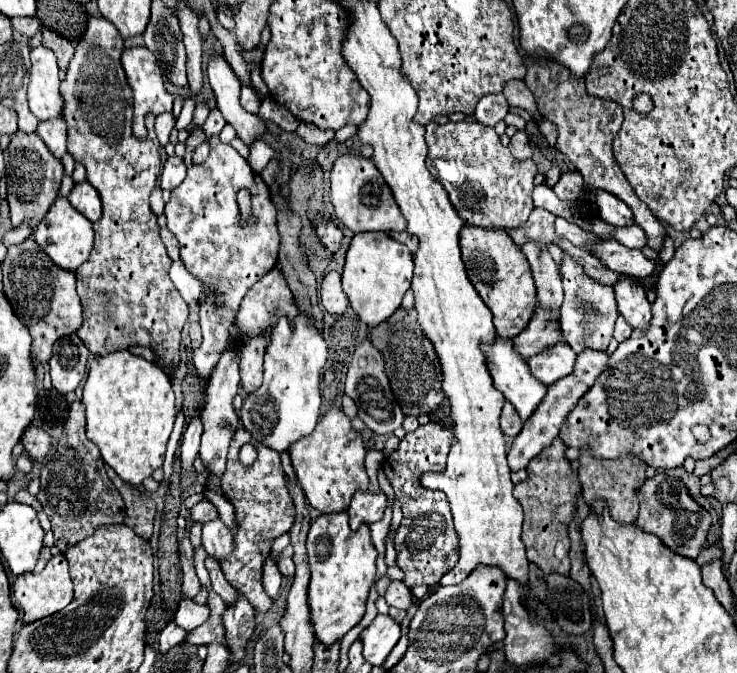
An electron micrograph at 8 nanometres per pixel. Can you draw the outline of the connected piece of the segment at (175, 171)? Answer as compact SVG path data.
M169 156L165 166L163 166L163 172L161 172L161 178L159 178L159 186L163 190L173 190L177 188L185 178L185 164L183 164L183 158L179 156Z

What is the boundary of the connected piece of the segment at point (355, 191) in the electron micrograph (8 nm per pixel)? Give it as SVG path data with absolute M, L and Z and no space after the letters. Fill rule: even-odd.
M345 154L341 156L331 172L331 204L341 224L351 232L403 232L407 222L379 170L371 158Z

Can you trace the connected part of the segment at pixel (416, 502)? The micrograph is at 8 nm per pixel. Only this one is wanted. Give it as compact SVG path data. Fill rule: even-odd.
M429 422L409 432L399 448L385 458L383 470L395 490L395 498L403 506L403 520L395 536L397 550L397 566L403 570L403 584L407 588L415 588L419 584L437 586L441 576L451 570L459 558L457 534L453 530L451 510L447 506L447 496L443 492L433 492L421 486L419 478L425 472L441 472L445 468L445 458L451 450L451 430L441 424Z

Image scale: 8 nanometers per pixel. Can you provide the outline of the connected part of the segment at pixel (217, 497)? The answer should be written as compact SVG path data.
M207 490L203 496L205 496L205 500L209 500L209 502L217 508L219 518L221 518L229 528L235 528L235 510L233 510L233 504L229 504L229 500L227 500L221 492Z

